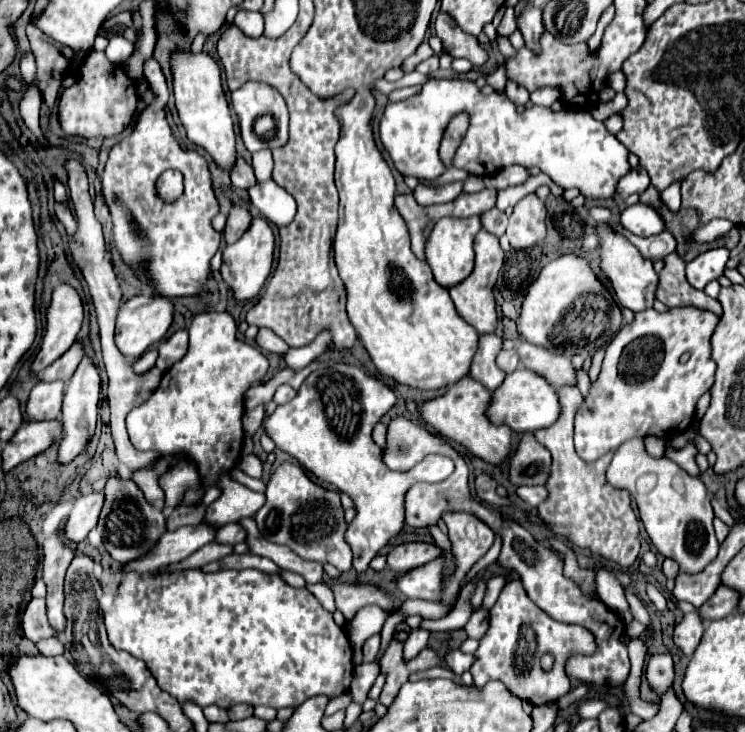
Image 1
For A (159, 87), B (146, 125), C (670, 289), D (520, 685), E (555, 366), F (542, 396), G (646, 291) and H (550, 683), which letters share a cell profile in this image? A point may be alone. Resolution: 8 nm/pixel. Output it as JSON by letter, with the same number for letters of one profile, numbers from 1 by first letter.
{"A":1,"B":1,"C":2,"D":3,"E":4,"F":5,"G":6,"H":3}

